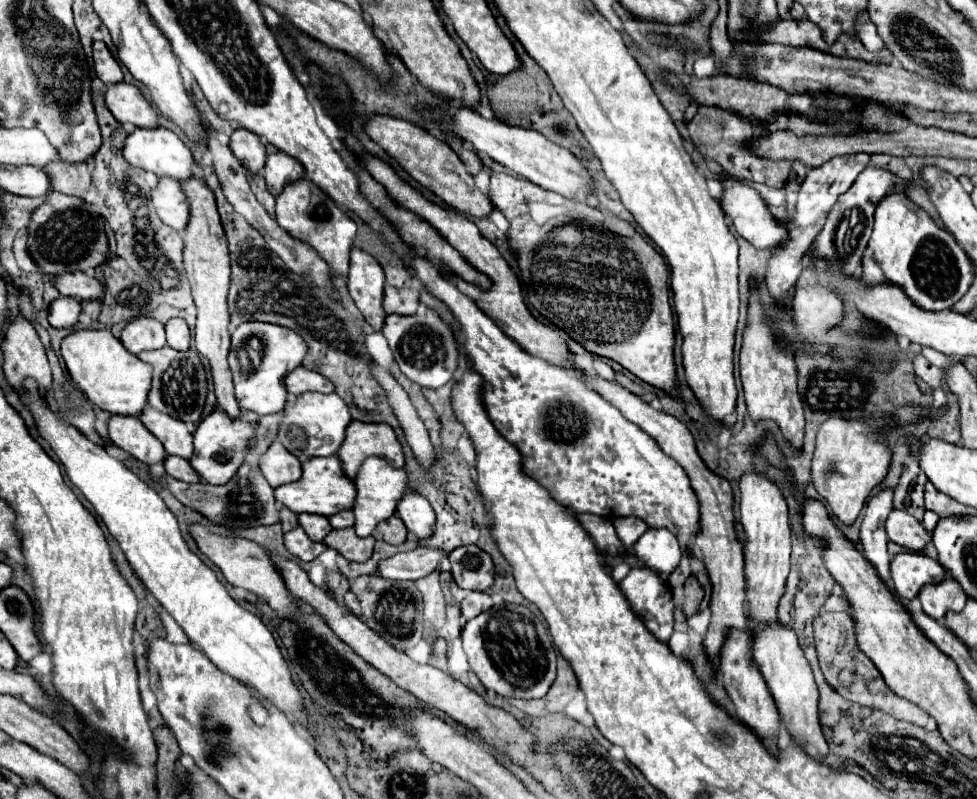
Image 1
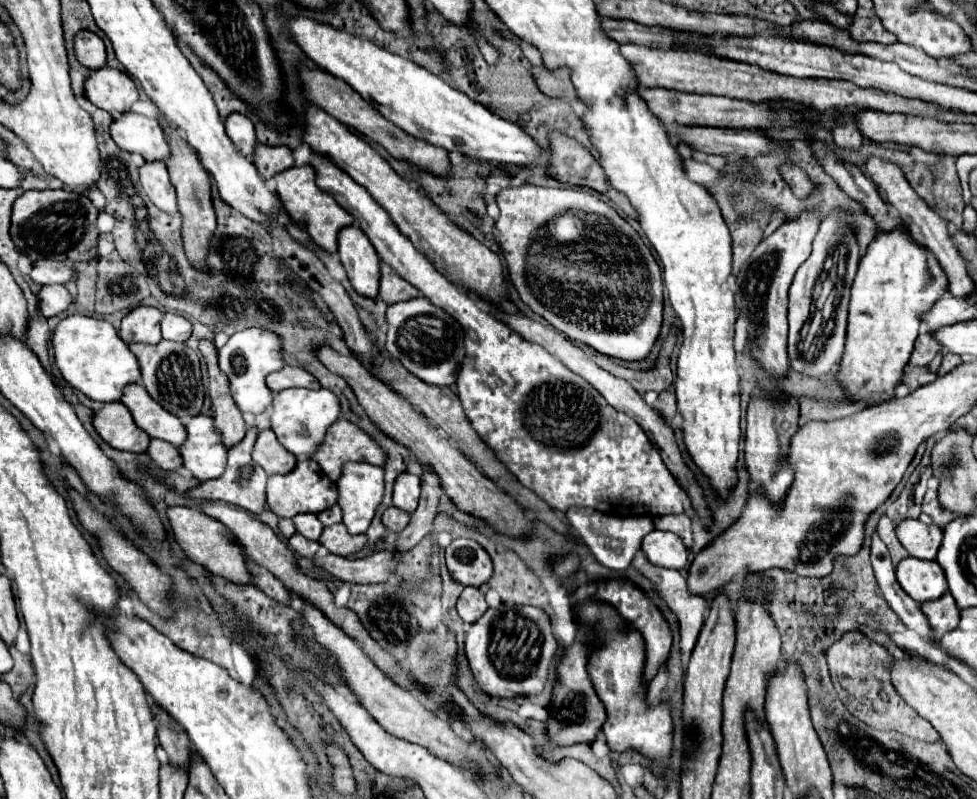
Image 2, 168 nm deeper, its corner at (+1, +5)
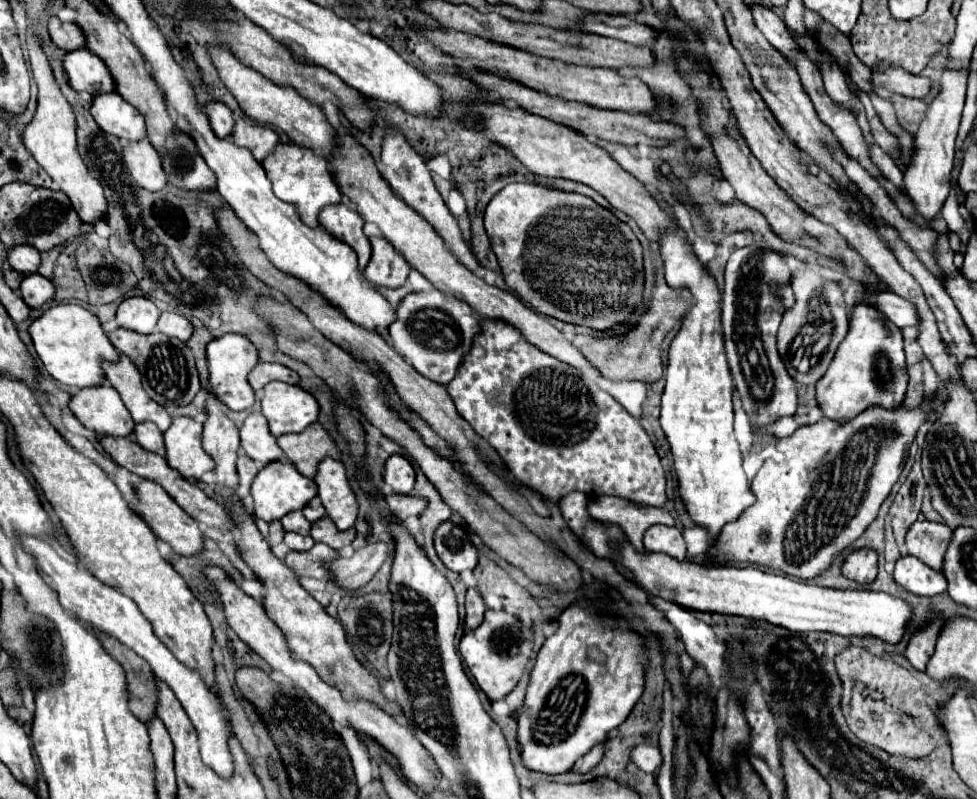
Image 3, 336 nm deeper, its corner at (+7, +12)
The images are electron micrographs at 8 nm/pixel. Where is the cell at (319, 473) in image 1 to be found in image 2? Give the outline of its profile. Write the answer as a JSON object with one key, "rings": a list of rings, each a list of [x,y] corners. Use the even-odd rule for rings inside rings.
{"rings":[[[303,459],[295,465],[295,469],[287,475],[271,475],[267,481],[267,507],[279,517],[295,517],[299,513],[319,513],[331,505],[335,505],[337,491],[335,483],[331,483],[313,459]]]}

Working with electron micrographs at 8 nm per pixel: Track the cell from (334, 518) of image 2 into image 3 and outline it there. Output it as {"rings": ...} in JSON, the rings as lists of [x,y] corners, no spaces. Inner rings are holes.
{"rings":[[[317,496],[303,508],[303,514],[309,522],[315,522],[315,520],[321,520],[325,516],[325,508],[321,504],[321,500],[317,500]]]}

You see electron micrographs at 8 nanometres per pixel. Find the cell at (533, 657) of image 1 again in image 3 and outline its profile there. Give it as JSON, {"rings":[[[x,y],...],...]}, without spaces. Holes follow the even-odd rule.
{"rings":[[[487,610],[481,626],[475,630],[469,630],[461,642],[459,642],[459,652],[477,680],[479,688],[487,694],[489,700],[499,700],[505,698],[521,680],[521,674],[531,658],[533,652],[533,638],[535,638],[535,628],[523,624],[517,620],[517,616],[505,612],[505,610]]]}

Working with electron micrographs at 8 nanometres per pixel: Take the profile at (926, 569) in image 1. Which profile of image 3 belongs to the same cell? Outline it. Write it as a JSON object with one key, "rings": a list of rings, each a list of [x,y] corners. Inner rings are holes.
{"rings":[[[915,556],[899,558],[895,564],[895,582],[917,596],[937,596],[947,590],[945,576]]]}

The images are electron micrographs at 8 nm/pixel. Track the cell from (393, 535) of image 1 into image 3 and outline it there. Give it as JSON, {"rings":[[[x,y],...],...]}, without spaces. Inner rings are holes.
{"rings":[[[387,494],[385,502],[387,502],[389,512],[397,520],[405,520],[409,516],[419,516],[427,506],[425,498],[417,498],[411,494]]]}

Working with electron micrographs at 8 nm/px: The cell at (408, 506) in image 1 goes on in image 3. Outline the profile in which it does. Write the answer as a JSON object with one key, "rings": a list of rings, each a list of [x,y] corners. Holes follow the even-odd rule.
{"rings":[[[399,454],[389,456],[387,462],[385,462],[383,480],[397,494],[411,494],[413,484],[415,484],[413,464],[407,458],[399,456]]]}

